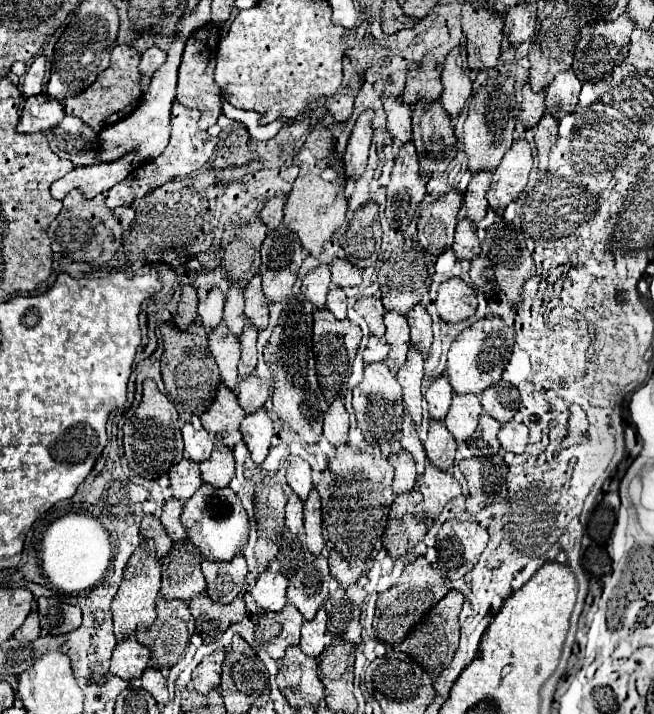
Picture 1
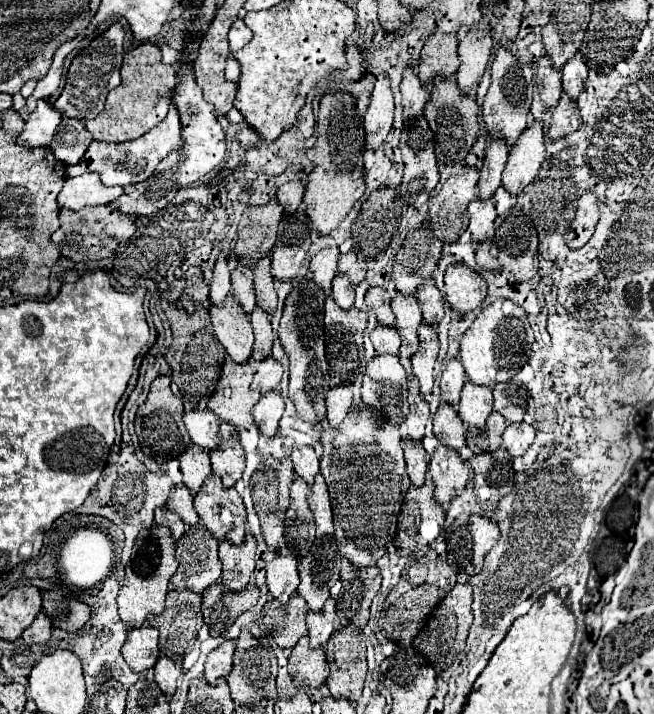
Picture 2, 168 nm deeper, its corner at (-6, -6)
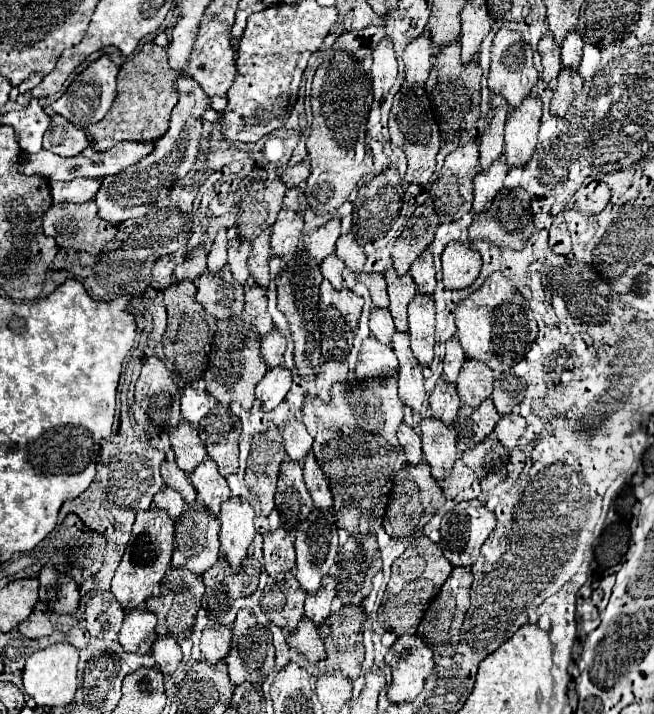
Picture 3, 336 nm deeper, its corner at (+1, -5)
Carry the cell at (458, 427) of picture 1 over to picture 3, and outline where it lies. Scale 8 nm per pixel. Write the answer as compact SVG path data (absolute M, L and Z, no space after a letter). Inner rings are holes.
M467 360L457 378L457 390L463 404L477 408L493 392L493 372L483 362Z

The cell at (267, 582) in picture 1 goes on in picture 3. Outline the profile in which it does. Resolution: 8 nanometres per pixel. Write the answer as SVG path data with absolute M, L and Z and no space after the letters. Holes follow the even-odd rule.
M283 526L263 534L263 554L265 570L273 580L283 580L285 574L295 568L293 538Z

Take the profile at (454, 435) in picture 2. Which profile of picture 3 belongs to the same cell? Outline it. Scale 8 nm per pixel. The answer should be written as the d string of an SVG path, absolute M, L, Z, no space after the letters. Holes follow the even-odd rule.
M439 378L435 388L429 394L429 408L433 410L433 416L439 416L443 422L451 424L459 410L459 404L461 404L461 400L457 396L455 384Z

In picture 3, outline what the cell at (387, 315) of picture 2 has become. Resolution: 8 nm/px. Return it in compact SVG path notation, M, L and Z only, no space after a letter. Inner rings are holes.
M361 272L357 276L359 282L367 284L369 292L371 292L371 300L377 308L387 308L389 306L389 296L387 296L387 284L385 284L385 276L383 274L367 274L367 272Z

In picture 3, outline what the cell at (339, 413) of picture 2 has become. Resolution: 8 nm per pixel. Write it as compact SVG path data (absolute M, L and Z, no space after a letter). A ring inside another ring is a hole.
M327 360L321 364L321 372L317 374L317 396L323 402L329 402L329 388L333 382L345 382L347 380L347 364L341 360Z

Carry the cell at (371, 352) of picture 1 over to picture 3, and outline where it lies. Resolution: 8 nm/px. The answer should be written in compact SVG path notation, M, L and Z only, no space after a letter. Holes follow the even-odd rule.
M373 308L371 310L371 316L369 316L369 328L371 328L371 334L377 340L389 344L393 332L395 332L391 312L387 308Z

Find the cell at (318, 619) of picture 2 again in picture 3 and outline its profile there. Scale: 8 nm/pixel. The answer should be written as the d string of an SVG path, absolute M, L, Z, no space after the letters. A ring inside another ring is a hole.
M327 574L321 580L321 588L315 594L307 594L305 598L305 616L311 618L317 626L329 616L331 604L336 596L336 579Z

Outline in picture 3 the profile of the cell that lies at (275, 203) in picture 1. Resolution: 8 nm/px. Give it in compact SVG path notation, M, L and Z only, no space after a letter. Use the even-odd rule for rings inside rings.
M301 160L299 164L287 168L287 170L281 174L281 180L283 180L283 184L287 184L287 188L291 188L291 186L299 186L299 184L303 184L303 182L307 180L309 174L311 174L311 170L309 170L309 162L307 162L307 160Z

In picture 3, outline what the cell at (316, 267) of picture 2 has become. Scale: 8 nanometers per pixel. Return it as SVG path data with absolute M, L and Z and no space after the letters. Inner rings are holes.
M333 218L325 226L307 232L303 238L305 238L307 252L317 262L321 262L327 254L333 254L335 252L335 242L337 242L339 236L341 236L341 220L339 218Z

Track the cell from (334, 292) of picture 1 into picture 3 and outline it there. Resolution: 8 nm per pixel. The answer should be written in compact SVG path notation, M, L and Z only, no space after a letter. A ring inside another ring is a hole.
M329 254L327 258L323 258L321 262L321 272L323 272L323 278L329 280L337 290L343 288L343 260L335 254Z

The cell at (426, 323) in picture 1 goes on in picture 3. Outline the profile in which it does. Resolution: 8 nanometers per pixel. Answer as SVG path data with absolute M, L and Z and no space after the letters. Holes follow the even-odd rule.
M429 250L421 252L419 258L411 264L411 276L417 282L419 292L433 294L435 290L435 266L433 266L433 254Z

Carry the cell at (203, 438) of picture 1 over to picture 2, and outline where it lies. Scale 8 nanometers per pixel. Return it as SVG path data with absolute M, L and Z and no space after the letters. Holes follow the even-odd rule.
M192 411L184 415L184 423L188 429L188 435L194 445L212 451L218 447L218 427L220 421L210 411Z

